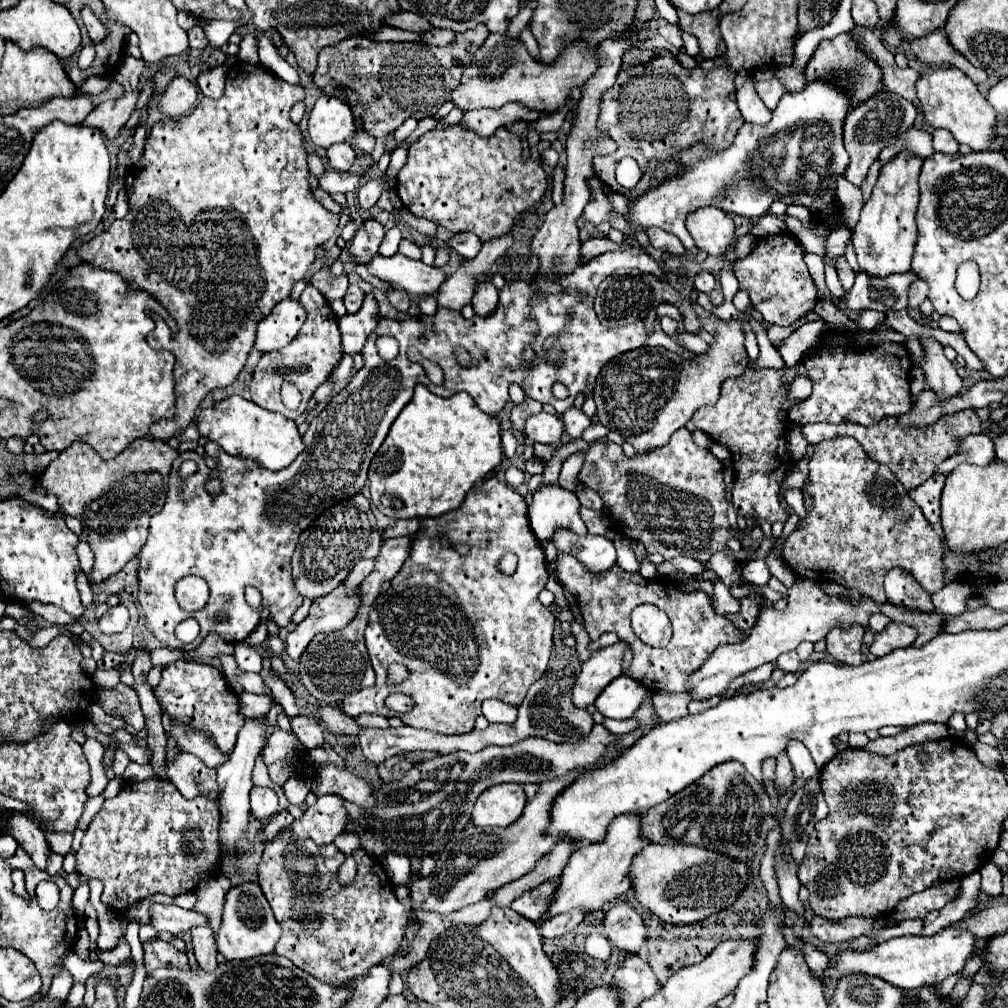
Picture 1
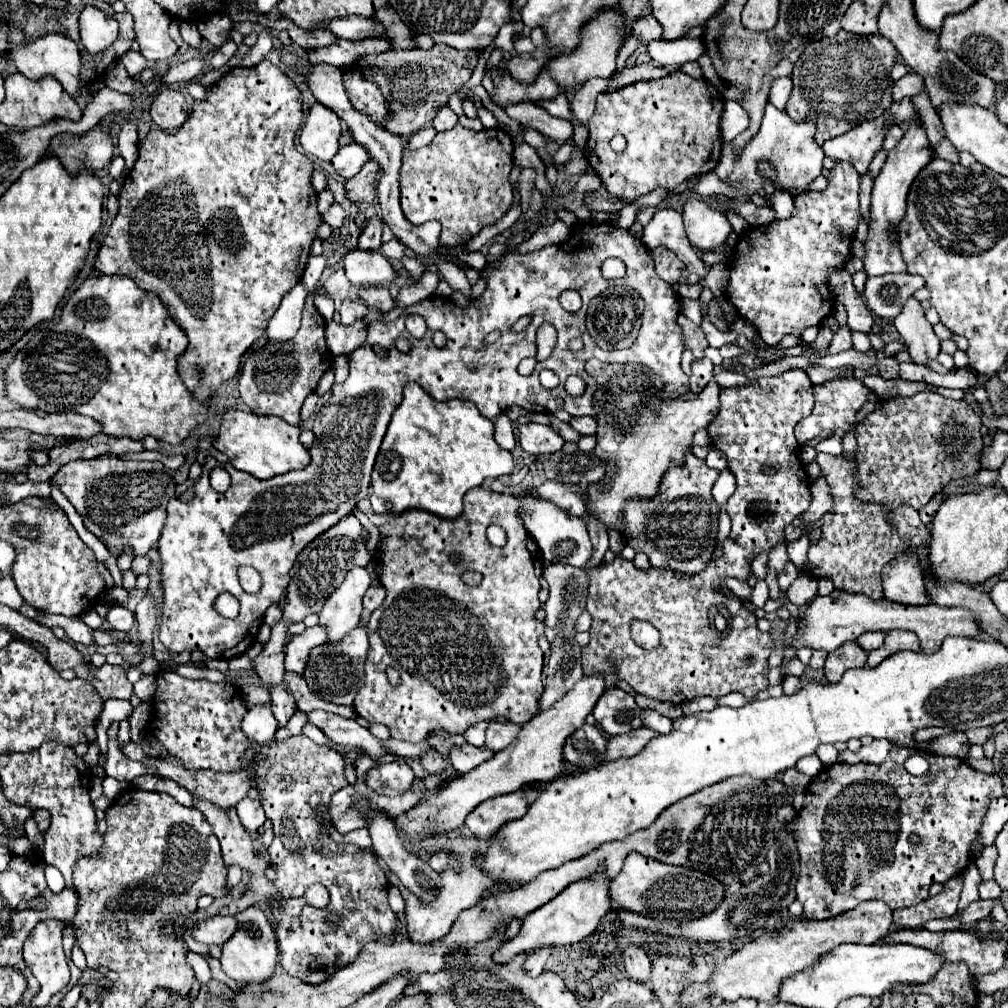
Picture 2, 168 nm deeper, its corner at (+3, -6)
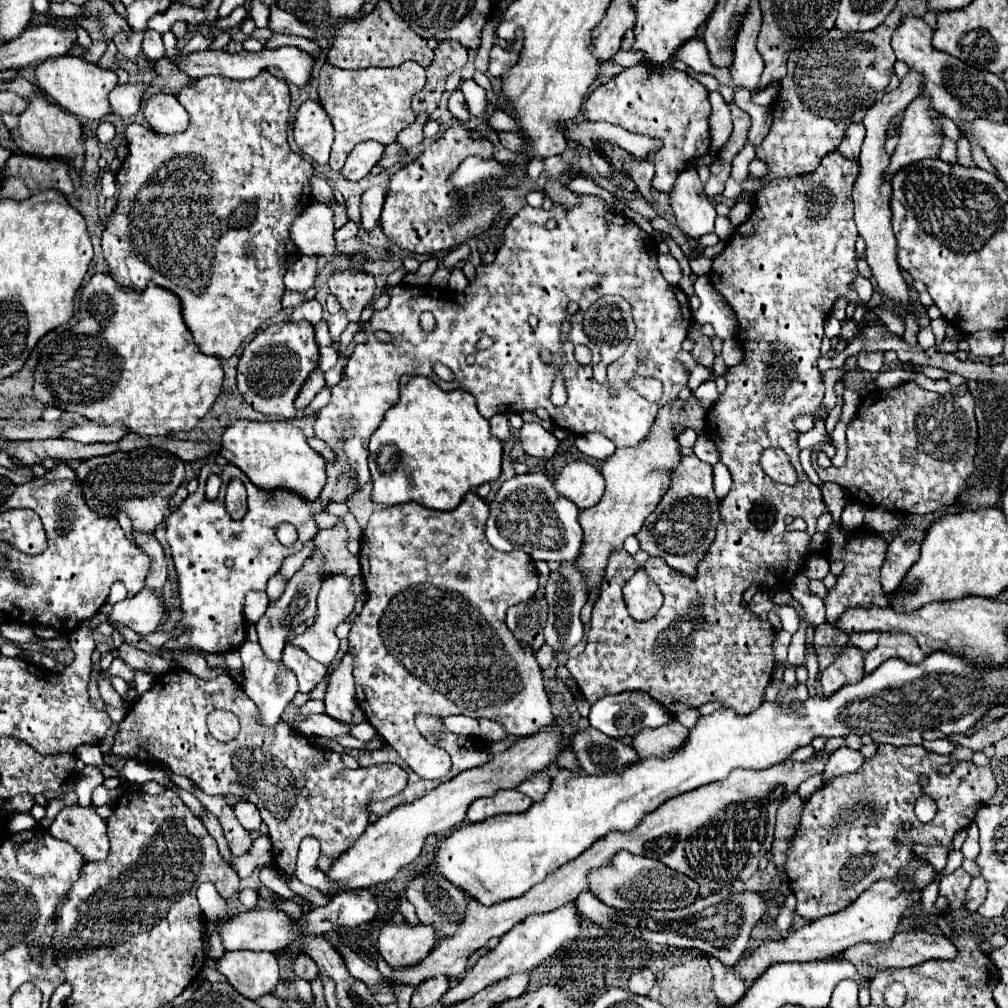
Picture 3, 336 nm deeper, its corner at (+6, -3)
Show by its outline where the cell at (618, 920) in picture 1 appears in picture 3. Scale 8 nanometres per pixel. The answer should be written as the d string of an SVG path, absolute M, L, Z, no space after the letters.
M642 967L642 969L634 969L632 971L632 975L628 979L628 989L632 993L636 993L636 995L648 995L650 989L654 987L654 983L656 983L654 973L650 969Z

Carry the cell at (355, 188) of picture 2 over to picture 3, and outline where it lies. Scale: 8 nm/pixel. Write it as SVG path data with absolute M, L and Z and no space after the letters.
M396 143L386 145L386 147L384 147L384 153L382 153L382 159L378 161L378 167L382 167L382 169L394 167L394 165L400 161L400 155L402 155L402 153L404 153L404 151L402 151L400 145L396 145Z

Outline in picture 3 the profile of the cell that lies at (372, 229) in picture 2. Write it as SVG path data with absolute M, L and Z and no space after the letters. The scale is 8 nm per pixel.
M370 187L364 191L362 195L362 227L364 231L372 231L378 221L380 221L380 213L382 213L382 205L384 205L384 197L386 197L386 189L384 187Z

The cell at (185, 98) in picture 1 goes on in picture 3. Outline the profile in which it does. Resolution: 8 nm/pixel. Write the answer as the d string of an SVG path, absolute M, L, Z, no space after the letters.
M154 93L144 107L148 125L158 133L180 133L188 125L188 113L170 93Z

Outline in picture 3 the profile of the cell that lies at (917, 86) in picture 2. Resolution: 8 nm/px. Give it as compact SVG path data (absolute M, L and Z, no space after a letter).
M910 71L902 81L900 87L892 93L886 93L876 105L870 107L870 111L864 117L864 127L866 127L866 139L858 157L860 163L860 173L858 179L854 183L852 189L852 197L854 197L854 219L856 219L856 227L858 233L864 237L866 241L866 261L872 269L872 275L878 283L878 289L888 297L894 299L906 313L916 317L916 323L920 325L920 329L930 325L930 317L926 315L924 309L918 309L912 301L912 291L908 287L908 283L904 281L898 261L896 261L896 237L892 231L892 209L890 209L890 199L892 199L892 185L890 179L886 177L886 167L890 163L890 155L884 151L884 141L886 141L886 129L888 125L894 121L896 115L900 115L912 99L918 97L918 89L922 87L922 77L914 71Z

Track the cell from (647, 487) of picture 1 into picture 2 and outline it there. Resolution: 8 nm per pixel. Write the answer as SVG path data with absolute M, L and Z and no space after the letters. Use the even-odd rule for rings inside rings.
M687 452L687 460L683 468L673 466L659 488L659 494L651 500L629 502L625 506L625 522L627 528L623 532L623 540L635 550L649 556L653 568L677 570L679 572L679 554L681 554L681 572L701 572L707 566L707 556L711 560L715 540L717 540L717 516L719 506L711 496L711 488L717 480L719 472L707 468L705 460ZM701 550L701 566L691 566L691 558Z

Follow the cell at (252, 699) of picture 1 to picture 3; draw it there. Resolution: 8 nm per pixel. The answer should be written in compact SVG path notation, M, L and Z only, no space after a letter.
M314 549L310 553L310 557L304 561L304 565L296 571L296 575L288 581L286 585L286 591L282 593L282 597L278 601L274 601L272 605L268 605L268 611L266 615L256 623L256 629L258 629L258 637L260 637L260 647L264 651L264 655L268 659L272 659L274 663L280 663L280 657L282 657L282 649L290 637L290 631L304 623L308 617L314 617L316 615L316 595L318 595L318 589L322 587L322 581L326 577L324 573L324 557L322 553L318 553L318 549Z

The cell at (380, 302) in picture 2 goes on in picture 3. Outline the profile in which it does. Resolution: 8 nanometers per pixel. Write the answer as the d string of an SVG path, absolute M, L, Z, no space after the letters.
M356 269L332 273L328 279L328 287L330 293L340 301L342 309L346 309L346 317L350 321L358 321L362 309L372 303L376 291L374 277Z

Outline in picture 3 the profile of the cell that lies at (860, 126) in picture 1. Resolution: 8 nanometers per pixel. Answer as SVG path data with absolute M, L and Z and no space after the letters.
M854 123L846 129L846 135L842 139L842 143L838 145L838 153L844 155L846 159L858 159L860 147L864 141L864 125L862 123Z

